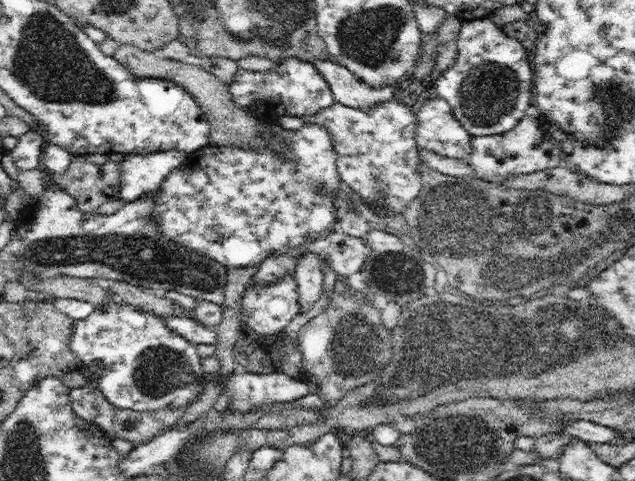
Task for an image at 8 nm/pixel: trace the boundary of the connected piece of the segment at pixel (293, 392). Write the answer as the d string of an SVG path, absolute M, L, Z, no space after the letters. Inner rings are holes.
M246 372L243 375L231 375L224 381L225 390L221 393L221 402L214 410L232 409L232 411L253 411L271 403L288 403L296 401L308 394L308 385L304 379L289 377L285 372L255 373Z

